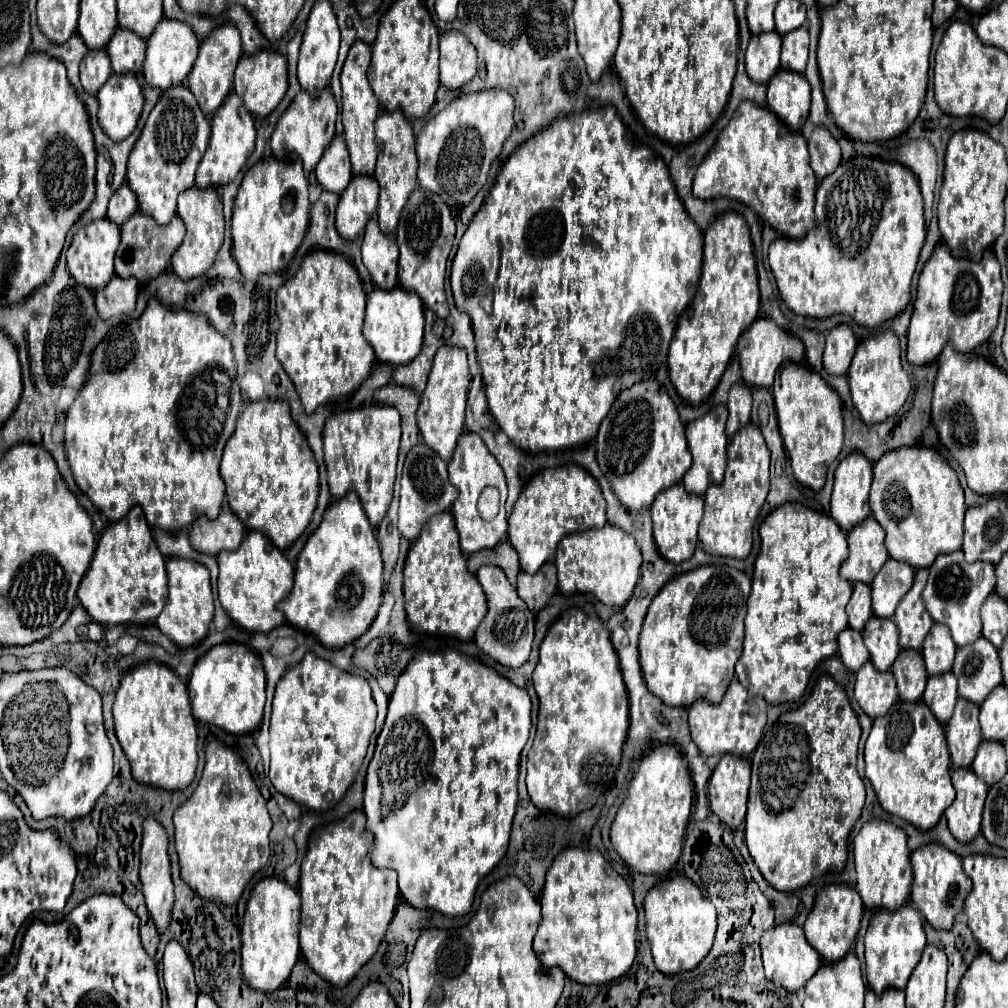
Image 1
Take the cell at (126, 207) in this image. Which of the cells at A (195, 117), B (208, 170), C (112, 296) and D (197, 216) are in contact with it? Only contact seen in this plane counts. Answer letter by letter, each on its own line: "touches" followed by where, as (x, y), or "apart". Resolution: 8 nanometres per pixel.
A: touches (134, 194)
B: apart
C: apart
D: apart

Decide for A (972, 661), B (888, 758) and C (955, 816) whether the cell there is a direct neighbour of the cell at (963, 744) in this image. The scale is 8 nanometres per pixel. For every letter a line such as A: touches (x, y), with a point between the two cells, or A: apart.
A: touches (968, 700)
B: touches (947, 746)
C: touches (961, 767)

